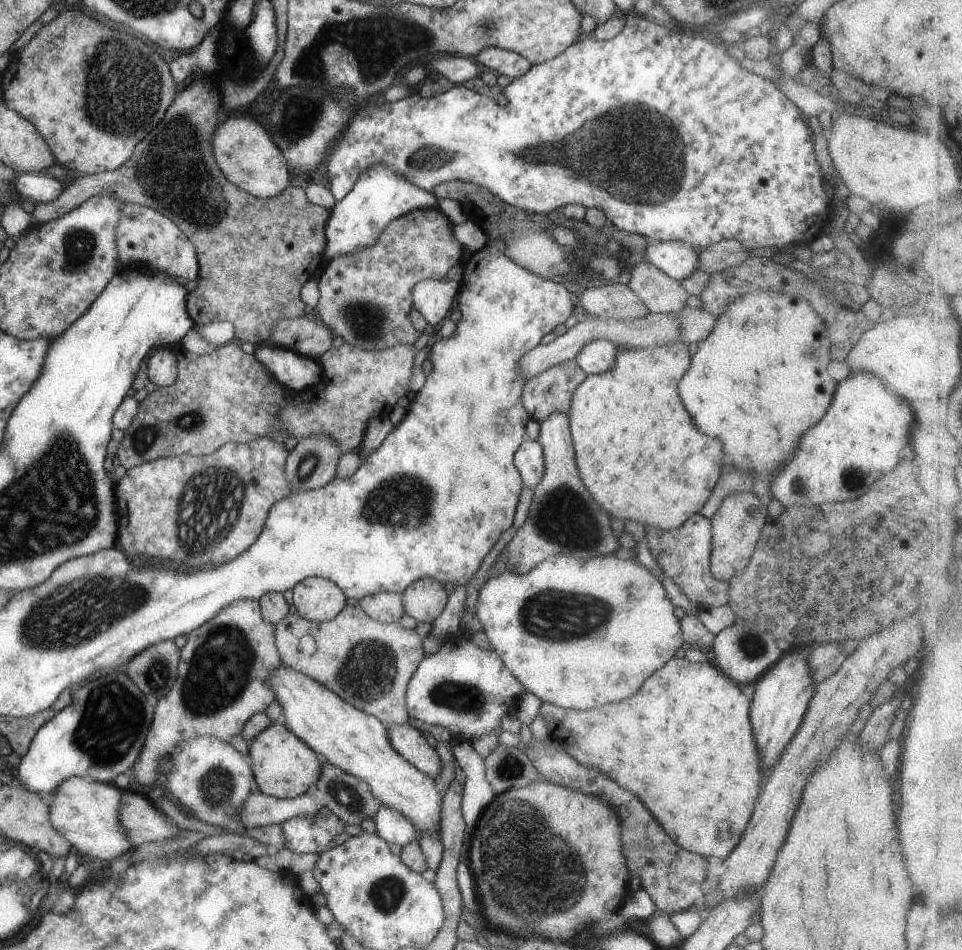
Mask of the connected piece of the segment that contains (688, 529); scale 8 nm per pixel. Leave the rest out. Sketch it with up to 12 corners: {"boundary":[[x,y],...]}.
{"boundary":[[700,513],[680,528],[647,527],[665,576],[699,607],[729,604],[711,573],[712,525]]}

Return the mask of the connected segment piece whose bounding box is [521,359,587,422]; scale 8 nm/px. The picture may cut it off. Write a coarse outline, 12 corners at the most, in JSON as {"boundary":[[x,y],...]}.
{"boundary":[[575,359],[526,380],[524,408],[540,422],[567,414],[586,377]]}

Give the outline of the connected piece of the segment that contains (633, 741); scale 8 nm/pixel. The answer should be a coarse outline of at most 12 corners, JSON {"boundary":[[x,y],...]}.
{"boundary":[[672,657],[550,739],[725,859],[766,772],[751,700]]}

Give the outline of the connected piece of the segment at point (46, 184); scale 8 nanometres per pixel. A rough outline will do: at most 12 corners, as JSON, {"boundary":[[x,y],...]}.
{"boundary":[[20,173],[11,182],[20,196],[49,203],[63,191],[50,174]]}

